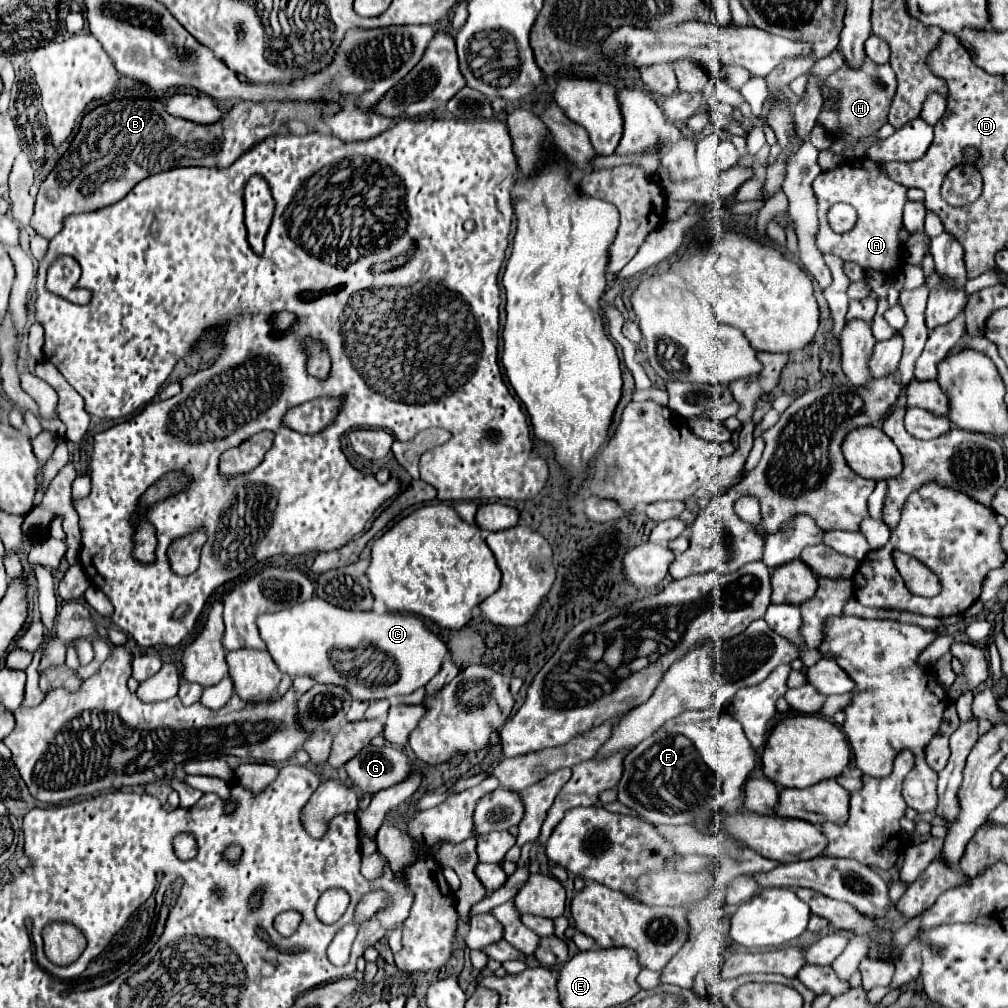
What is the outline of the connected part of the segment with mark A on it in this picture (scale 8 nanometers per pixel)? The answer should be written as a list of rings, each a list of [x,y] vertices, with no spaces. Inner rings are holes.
[[[862,158],[848,160],[842,166],[822,172],[814,182],[812,190],[818,200],[818,234],[816,246],[824,254],[838,254],[842,260],[858,262],[864,270],[874,268],[888,276],[894,276],[902,266],[902,252],[898,242],[898,230],[902,226],[902,208],[906,204],[906,188],[888,180],[880,162]],[[846,202],[858,212],[858,220],[850,232],[836,234],[826,222],[828,206]]]

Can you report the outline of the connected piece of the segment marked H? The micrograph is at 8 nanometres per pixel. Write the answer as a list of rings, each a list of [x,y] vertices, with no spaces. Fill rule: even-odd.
[[[872,60],[864,62],[864,68],[860,68],[860,72],[856,72],[854,68],[848,68],[848,64],[844,64],[838,72],[834,72],[826,84],[830,88],[836,88],[842,96],[840,96],[840,112],[830,112],[826,108],[822,108],[820,112],[820,122],[824,124],[824,128],[830,134],[836,134],[838,128],[844,128],[850,136],[862,138],[862,136],[872,136],[876,134],[876,130],[880,126],[886,124],[888,118],[888,110],[892,104],[892,98],[896,94],[896,76],[890,68],[890,64],[872,64]]]

